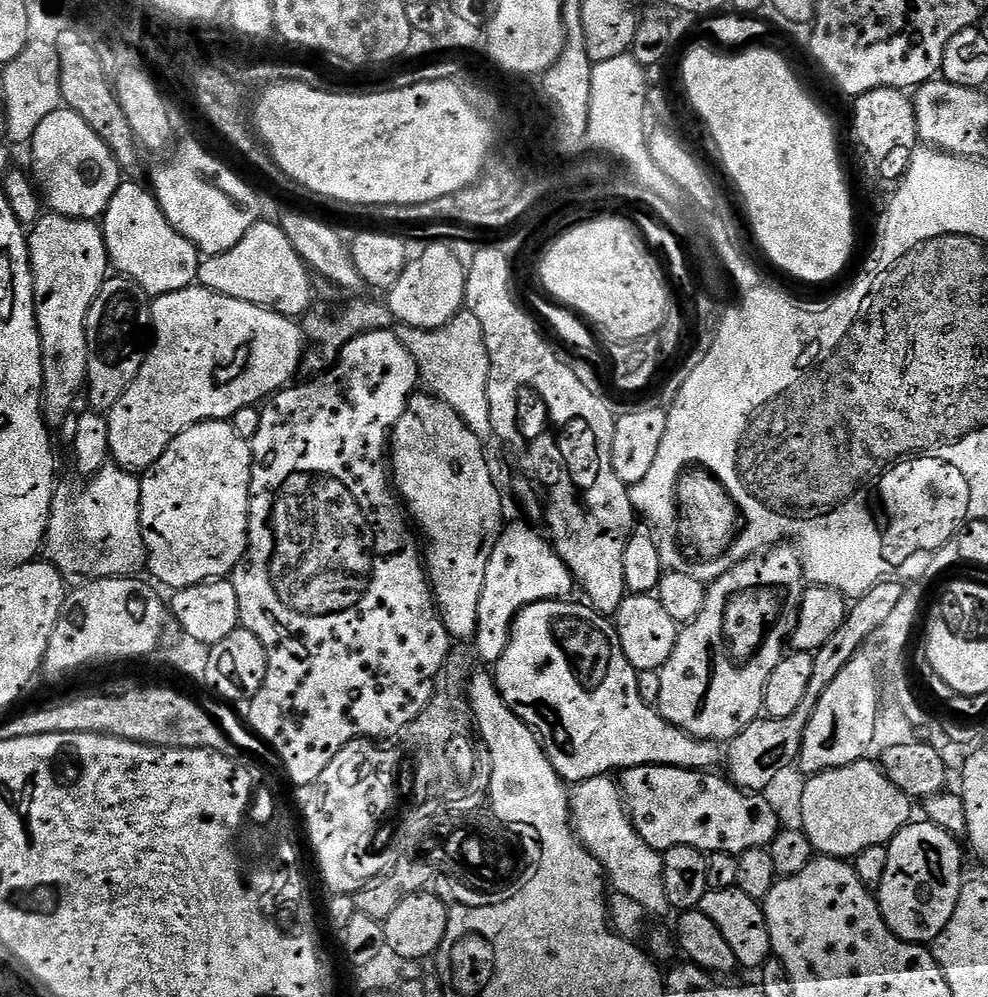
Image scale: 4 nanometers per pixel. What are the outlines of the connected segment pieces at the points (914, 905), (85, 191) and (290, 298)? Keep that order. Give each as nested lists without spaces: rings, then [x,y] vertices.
[[[925,820],[911,821],[888,842],[886,873],[876,890],[876,897],[888,929],[900,940],[928,944],[945,929],[946,923],[954,914],[954,907],[957,906],[958,895],[961,894],[961,886],[964,883],[962,850],[959,844],[961,843],[957,837]]]
[[[63,106],[54,109],[42,122],[38,122],[38,130],[34,130],[30,141],[32,147],[32,168],[31,175],[42,193],[42,200],[45,205],[48,204],[53,213],[57,216],[69,216],[75,220],[96,220],[103,217],[104,211],[110,206],[110,198],[118,190],[122,182],[122,169],[120,161],[116,158],[110,146],[90,130],[90,126],[74,110]]]
[[[267,222],[250,226],[250,230],[246,230],[246,234],[242,238],[242,242],[238,242],[238,246],[234,246],[217,256],[201,259],[198,277],[199,283],[203,287],[214,290],[218,294],[238,298],[242,302],[260,304],[263,308],[270,308],[273,312],[281,312],[283,316],[293,318],[303,317],[314,303],[311,279],[313,280],[313,277],[310,275],[308,265],[300,257],[298,250],[294,250],[294,246],[290,242],[290,238],[284,233],[283,227],[279,223],[267,224]]]

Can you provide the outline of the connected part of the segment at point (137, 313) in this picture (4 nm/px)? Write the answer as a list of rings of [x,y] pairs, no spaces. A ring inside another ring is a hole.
[[[119,274],[104,281],[98,298],[90,306],[88,325],[88,383],[86,385],[87,407],[106,414],[126,394],[130,382],[142,370],[152,347],[152,300],[133,280]]]

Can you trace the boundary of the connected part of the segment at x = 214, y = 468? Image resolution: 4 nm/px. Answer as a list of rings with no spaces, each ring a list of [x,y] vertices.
[[[204,420],[201,424],[195,424],[180,432],[174,442],[154,462],[154,466],[143,473],[140,480],[140,529],[144,545],[148,551],[147,571],[152,571],[151,579],[157,585],[165,584],[168,590],[189,588],[195,584],[205,584],[208,580],[219,580],[231,577],[232,572],[238,566],[238,562],[244,557],[244,551],[248,548],[248,499],[250,498],[250,482],[252,481],[252,446],[234,430],[234,426],[227,420]]]

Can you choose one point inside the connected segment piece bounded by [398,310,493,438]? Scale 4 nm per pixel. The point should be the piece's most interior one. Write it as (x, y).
(454, 364)

